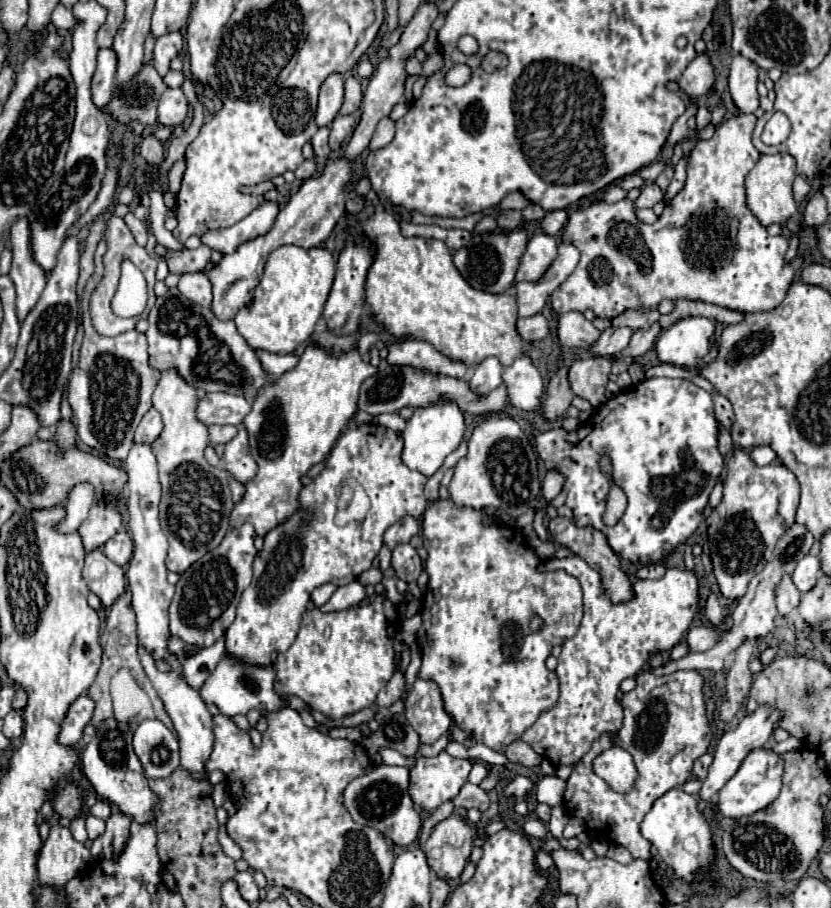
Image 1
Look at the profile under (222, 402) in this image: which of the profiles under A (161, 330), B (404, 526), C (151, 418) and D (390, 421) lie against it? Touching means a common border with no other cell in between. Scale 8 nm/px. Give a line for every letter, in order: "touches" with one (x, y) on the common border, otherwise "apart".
A: touches (232, 394)
B: apart
C: apart
D: apart

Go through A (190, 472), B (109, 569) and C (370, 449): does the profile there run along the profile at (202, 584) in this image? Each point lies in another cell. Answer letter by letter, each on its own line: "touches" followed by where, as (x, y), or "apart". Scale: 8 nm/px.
A: touches (206, 553)
B: apart
C: touches (242, 593)

